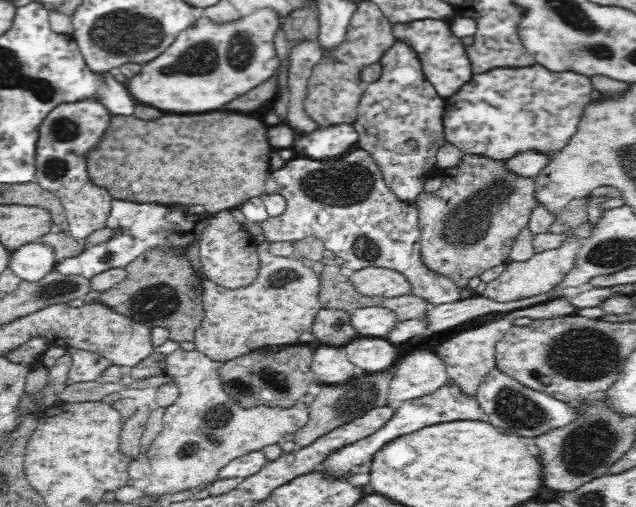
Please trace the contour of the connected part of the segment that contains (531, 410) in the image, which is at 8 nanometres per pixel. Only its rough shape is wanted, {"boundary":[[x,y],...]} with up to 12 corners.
{"boundary":[[496,366],[477,400],[493,427],[536,437],[581,403],[530,389]]}

